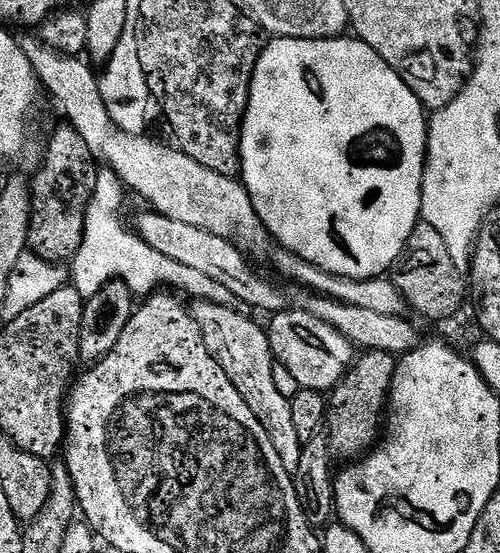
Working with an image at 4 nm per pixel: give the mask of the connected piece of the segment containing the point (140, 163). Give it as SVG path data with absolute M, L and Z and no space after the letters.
M36 35L21 36L19 42L26 59L32 64L39 84L43 88L45 85L52 92L57 107L68 116L65 117L67 124L74 126L78 135L86 139L86 147L90 147L97 159L108 164L105 166L116 174L125 190L132 192L133 189L142 200L152 204L149 206L155 212L166 215L166 219L175 219L190 227L198 227L201 231L210 231L210 235L236 242L250 253L268 253L273 249L273 267L311 292L333 297L335 301L341 301L350 307L367 307L381 315L405 316L404 296L387 276L372 277L369 281L351 281L306 263L306 259L294 255L288 249L274 248L267 227L262 219L258 219L258 211L254 211L248 190L237 178L218 175L218 171L202 167L202 163L190 159L190 155L186 155L179 147L163 145L160 141L151 141L148 135L127 133L119 129L112 122L112 116L100 94L97 74L92 74L93 66L87 60L61 53L59 49L51 49Z

